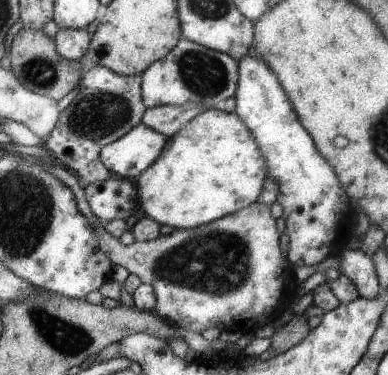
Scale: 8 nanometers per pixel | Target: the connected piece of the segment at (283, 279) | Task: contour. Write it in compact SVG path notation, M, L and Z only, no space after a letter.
M259 202L199 226L173 229L169 234L157 235L153 240L134 241L129 245L121 245L109 236L99 220L91 220L89 225L97 248L112 265L120 264L137 276L141 283L153 288L155 314L185 332L200 334L207 328L217 328L220 331L240 332L247 339L255 329L275 323L293 299L294 280L287 258L282 256L279 248L280 234L275 219L269 212L269 206Z

